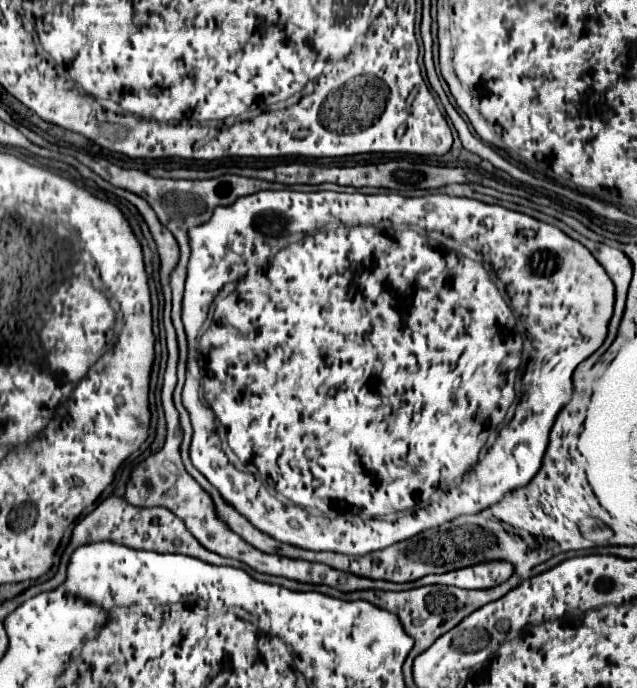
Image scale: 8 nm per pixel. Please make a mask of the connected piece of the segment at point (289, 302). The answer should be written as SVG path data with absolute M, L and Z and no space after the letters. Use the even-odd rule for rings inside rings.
M263 190L263 192L257 192L257 194L249 194L249 196L245 196L245 198L239 198L239 200L235 200L235 202L229 204L229 206L217 206L217 208L213 210L213 216L211 216L205 224L199 224L199 226L195 226L195 228L189 228L189 230L187 230L187 236L189 236L191 256L189 256L189 264L187 264L187 280L185 280L183 312L181 312L181 320L183 321L188 342L188 362L185 382L187 382L187 380L193 380L193 390L199 392L197 404L193 404L193 400L185 400L185 404L183 404L191 417L191 424L193 424L193 438L191 438L191 446L189 446L191 464L193 464L211 484L215 484L215 488L219 490L219 494L223 496L223 500L225 500L227 504L231 504L241 516L245 516L257 530L269 534L271 538L275 538L275 540L281 542L281 544L299 546L299 548L305 548L305 550L317 550L317 552L319 552L319 550L321 550L321 552L323 552L323 550L325 550L325 552L329 550L329 552L337 552L337 554L365 556L365 554L369 554L369 552L383 550L383 548L387 548L387 546L391 546L391 544L397 544L397 542L401 542L401 540L413 538L413 536L417 536L417 534L421 534L421 532L425 532L425 530L429 530L429 528L437 528L437 526L441 526L441 524L445 524L445 522L449 522L449 520L453 520L453 518L457 518L457 516L477 514L477 512L481 512L481 510L485 510L485 508L497 504L507 492L513 492L513 490L523 488L525 484L529 484L529 480L531 480L531 478L537 474L537 470L541 468L541 458L543 458L543 452L545 452L545 448L547 448L549 430L551 430L551 426L553 426L553 422L555 422L555 416L557 416L557 412L571 400L571 392L573 392L571 374L573 374L573 370L577 368L579 362L583 362L585 358L589 358L589 356L603 344L603 340L605 340L605 336L607 336L607 324L609 324L609 318L611 318L611 314L613 314L615 286L613 286L611 278L607 276L605 268L603 268L601 264L597 264L597 260L593 258L593 254L591 254L581 242L569 238L569 236L567 236L565 232L561 232L557 226L551 226L551 224L547 224L547 222L539 222L539 220L535 220L535 218L531 218L531 216L527 216L527 214L521 214L521 212L515 212L515 210L507 210L507 208L503 208L503 206L489 206L489 204L483 204L483 202L477 202L477 200L471 200L471 198L452 197L443 194L405 197L395 192L369 195L360 192L348 194L334 191L300 192L294 190ZM383 220L389 220L389 224L391 224L389 230L377 228L377 224L383 222ZM429 232L443 232L443 234L447 234L447 236L453 236L459 244L467 246L471 252L477 252L477 256L481 256L481 260L487 260L487 262L497 270L499 278L505 282L505 288L507 288L509 298L513 300L513 296L517 296L517 308L513 308L513 306L509 304L509 300L505 300L505 296L501 294L501 290L499 290L497 284L493 282L493 274L491 274L479 260L473 260L473 258L469 258L469 256L465 256L465 254L459 254L459 252L455 252L455 250L447 250L447 248L441 246ZM233 280L237 280L237 286L235 286L235 291L231 293L231 295L222 299L221 317L217 320L213 320L211 326L205 330L204 325L207 320L207 308L209 308L213 296L221 290L223 284L233 282ZM515 312L517 312L519 316L523 316L525 328L527 328L527 336L529 336L531 342L533 342L533 350L531 350L531 356L529 356L529 364L527 364L527 368L525 368L525 372L523 372L523 394L521 394L521 400L519 400L519 404L517 404L517 410L515 410L511 422L509 422L505 428L499 430L499 434L497 434L493 446L487 450L487 454L485 454L481 460L477 460L477 456L479 456L481 448L485 446L489 434L497 430L497 426L503 422L503 418L505 418L505 414L507 414L511 402L515 400L515 388L513 388L513 384L515 384L515 378L517 378L517 372L519 372L519 364L521 364L521 356L523 356L523 328L519 328L519 320L517 320L517 314L515 314ZM198 348L207 352L205 378L202 378L201 372L203 371L203 367L199 355L200 350L198 350ZM202 381L205 402L207 402L207 406L209 406L213 412L201 402ZM215 418L217 418L217 422L219 422L221 426L227 428L227 434L225 434L227 446L229 446L229 448L233 450L233 454L245 464L245 472L235 470L235 468L229 464L227 456L223 454L223 450L221 450L221 446L219 446L221 440L219 440L219 434L217 434L217 430L215 430Z

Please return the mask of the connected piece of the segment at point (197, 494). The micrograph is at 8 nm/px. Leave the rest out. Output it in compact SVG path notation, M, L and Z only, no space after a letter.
M167 324L167 348L169 348L169 358L167 358L167 368L165 368L165 376L163 376L163 388L161 388L161 404L163 404L163 412L165 412L165 426L167 426L167 434L165 434L165 444L163 448L145 458L141 462L143 470L139 474L139 484L129 484L125 486L125 500L133 506L141 506L141 508L153 508L153 506L163 506L167 510L171 510L177 518L181 518L187 526L187 530L211 552L219 554L219 556L227 556L227 558L235 558L247 566L251 566L257 572L263 574L273 574L273 576L283 576L283 578L291 578L297 582L307 582L307 584L327 584L333 586L337 590L343 592L351 592L351 590L397 590L397 584L393 582L385 582L385 580L371 580L371 578L361 578L361 576L353 576L347 572L339 572L333 570L325 564L315 564L315 562L305 562L305 560L293 560L293 558L283 558L277 554L265 554L265 552L257 552L257 548L253 548L251 544L245 544L245 540L241 540L237 534L229 532L229 528L225 528L225 524L221 524L221 520L215 520L213 516L213 502L207 496L207 492L185 472L181 458L179 458L179 442L181 442L181 428L179 428L179 418L177 418L177 410L173 406L173 388L177 384L177 374L175 374L175 366L177 366L177 338L175 338L175 330L171 324Z

